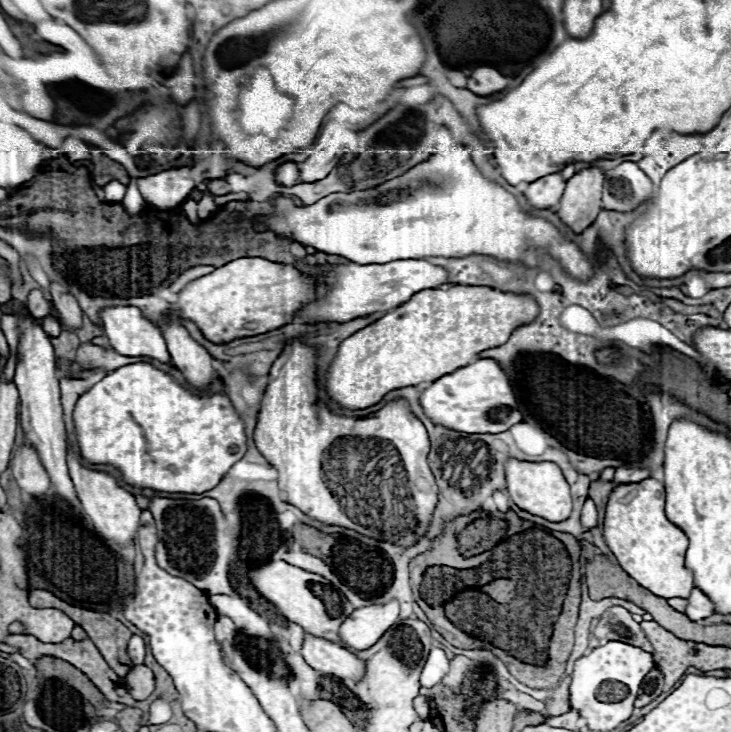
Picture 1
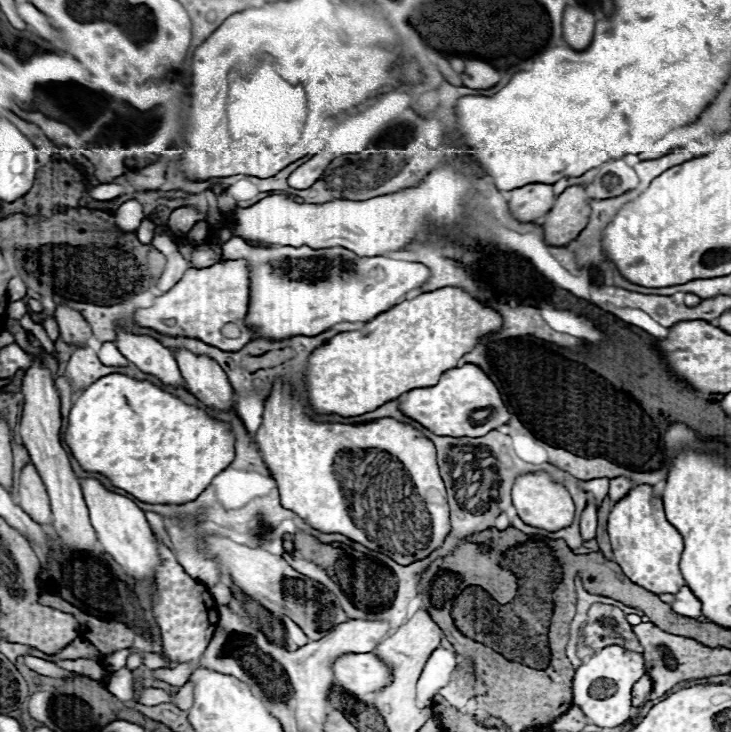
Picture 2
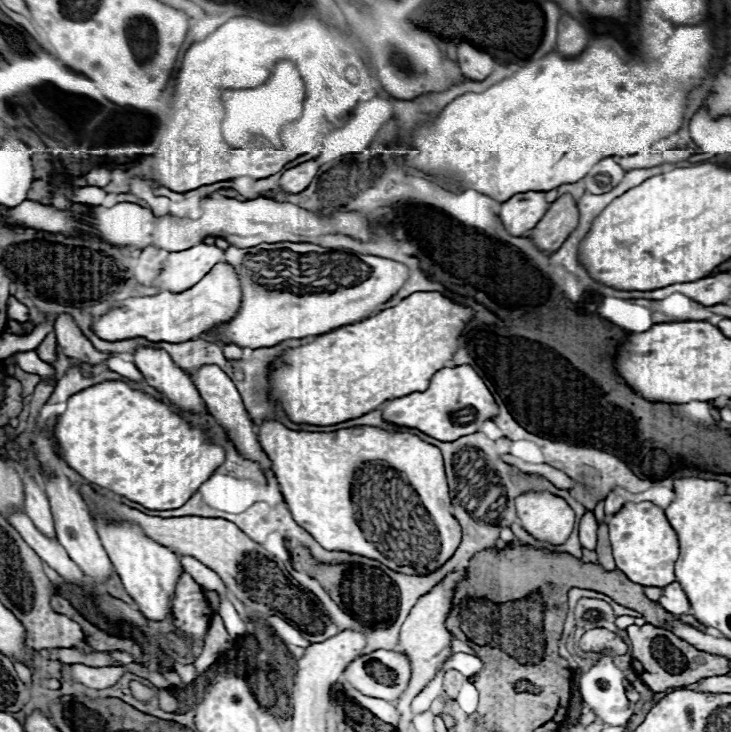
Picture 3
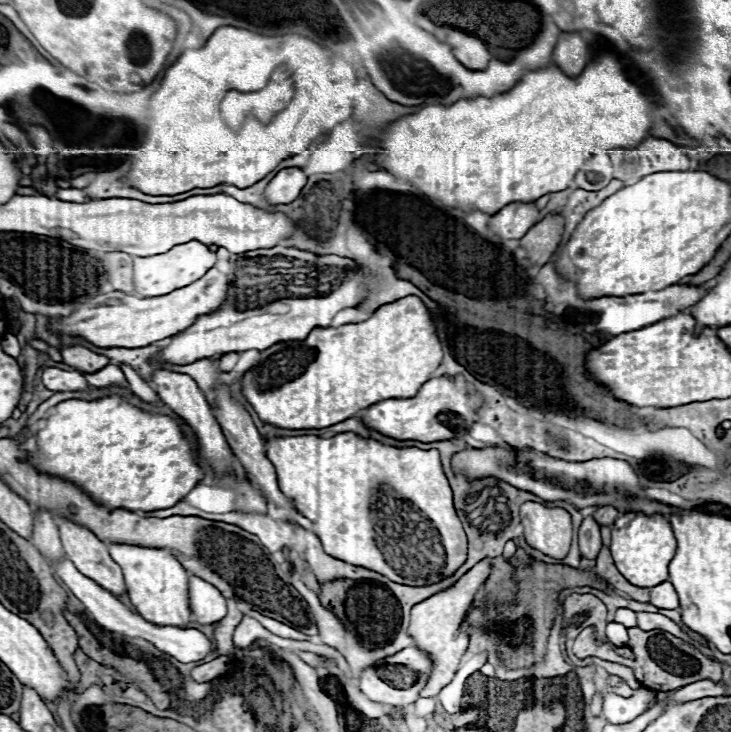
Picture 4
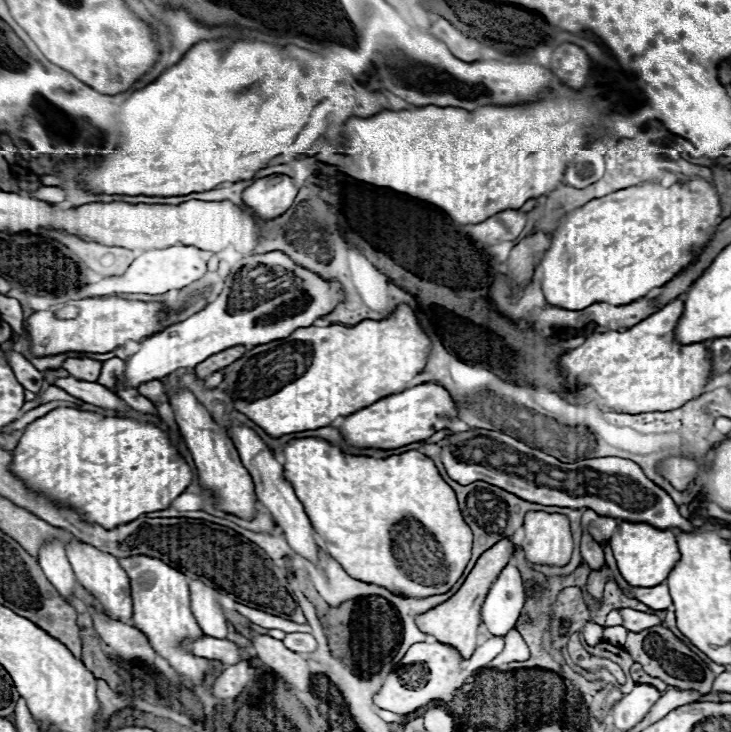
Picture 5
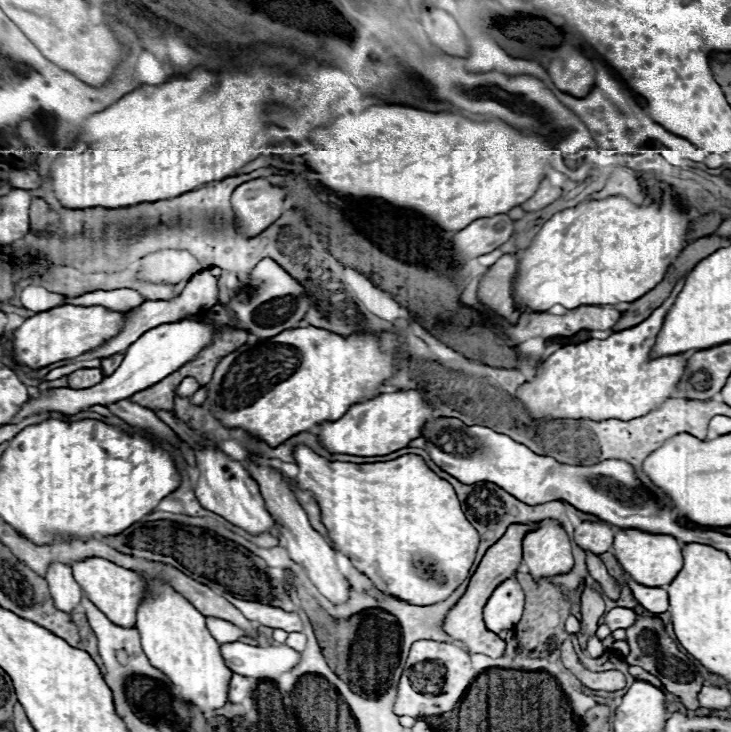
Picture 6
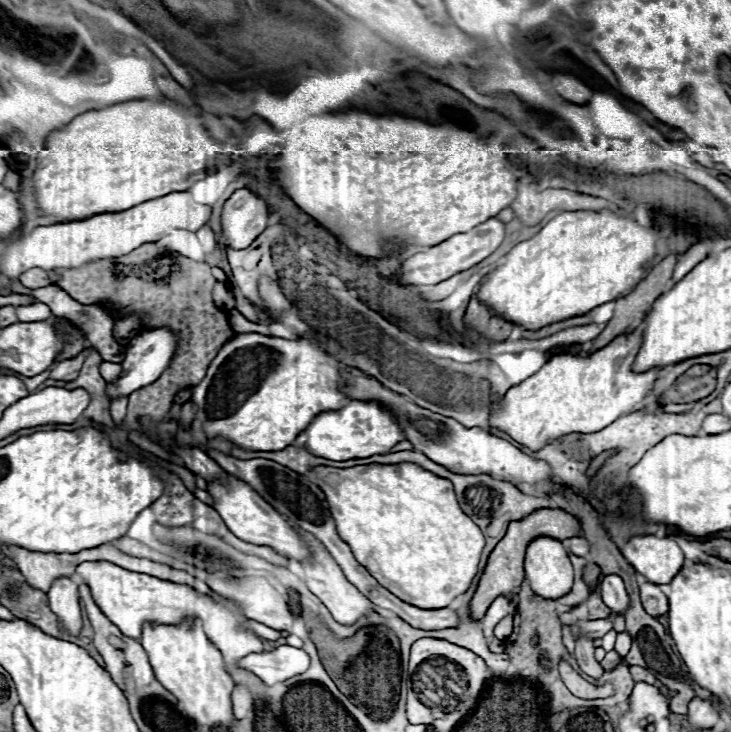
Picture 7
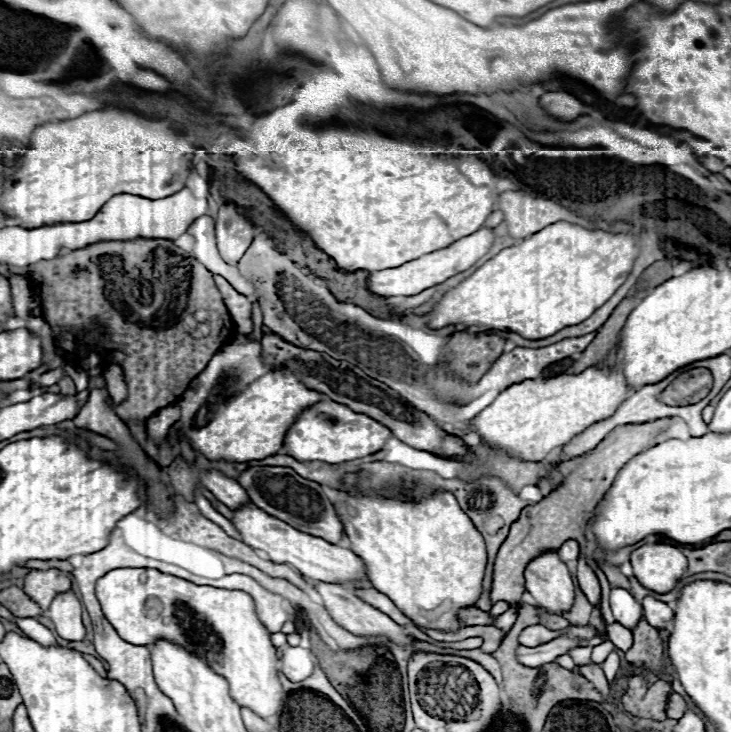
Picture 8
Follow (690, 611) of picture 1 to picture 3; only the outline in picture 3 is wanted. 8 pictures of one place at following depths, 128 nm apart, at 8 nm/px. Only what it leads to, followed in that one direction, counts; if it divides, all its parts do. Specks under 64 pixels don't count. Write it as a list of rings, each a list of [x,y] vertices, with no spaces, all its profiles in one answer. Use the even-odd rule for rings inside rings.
[[[678,582],[668,584],[666,588],[662,588],[662,596],[660,596],[658,604],[660,604],[666,612],[670,612],[670,614],[674,614],[674,616],[680,616],[680,614],[688,614],[688,612],[690,612],[688,598],[686,598],[686,594],[684,594],[684,590],[680,588]]]

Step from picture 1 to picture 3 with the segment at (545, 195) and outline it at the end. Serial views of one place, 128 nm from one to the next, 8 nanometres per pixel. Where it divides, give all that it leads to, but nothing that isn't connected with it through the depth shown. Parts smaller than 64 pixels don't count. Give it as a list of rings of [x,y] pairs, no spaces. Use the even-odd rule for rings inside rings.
[[[522,192],[512,196],[508,202],[504,202],[498,216],[510,236],[524,236],[524,232],[532,230],[534,224],[538,224],[538,220],[546,214],[546,210],[548,210],[548,202],[544,200],[544,192]]]

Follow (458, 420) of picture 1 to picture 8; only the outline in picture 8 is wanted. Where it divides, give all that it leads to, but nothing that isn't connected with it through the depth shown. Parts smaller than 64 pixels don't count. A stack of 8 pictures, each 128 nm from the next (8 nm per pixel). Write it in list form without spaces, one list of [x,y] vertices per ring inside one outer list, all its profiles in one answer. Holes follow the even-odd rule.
[[[324,398],[318,404],[312,404],[298,414],[296,422],[288,428],[282,446],[288,456],[300,462],[320,460],[326,464],[338,464],[346,460],[364,458],[368,454],[382,450],[388,438],[392,438],[392,432],[380,422],[368,418],[366,414],[356,414],[346,406]]]

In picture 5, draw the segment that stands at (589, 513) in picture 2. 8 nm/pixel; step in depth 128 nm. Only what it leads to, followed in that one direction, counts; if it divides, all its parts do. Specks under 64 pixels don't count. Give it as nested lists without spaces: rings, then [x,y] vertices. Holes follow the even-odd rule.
[[[582,534],[582,544],[580,544],[580,550],[582,550],[582,558],[584,562],[592,568],[592,570],[598,570],[604,566],[604,552],[602,552],[602,546],[598,542],[594,542],[594,538],[590,534]]]

